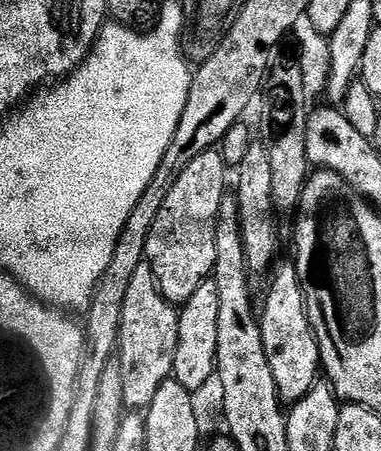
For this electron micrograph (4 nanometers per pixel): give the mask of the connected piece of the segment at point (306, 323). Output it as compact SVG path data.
M287 265L275 275L271 288L267 291L267 300L261 303L261 341L265 349L265 357L269 361L269 369L273 369L273 381L277 385L277 393L284 404L292 405L301 401L315 386L321 375L319 342L315 340L315 331L307 316L307 302L303 296L303 286L299 284L299 272L294 266Z

